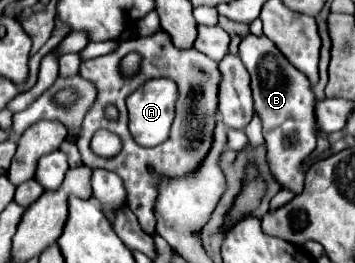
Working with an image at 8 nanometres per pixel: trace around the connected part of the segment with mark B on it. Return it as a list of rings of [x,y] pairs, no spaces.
[[[247,34],[239,44],[239,56],[251,76],[251,90],[255,100],[255,112],[263,122],[263,136],[267,144],[269,166],[283,188],[291,188],[295,194],[303,190],[303,170],[301,162],[315,148],[315,98],[309,80],[295,70],[287,58],[277,50],[277,46],[265,36]]]

